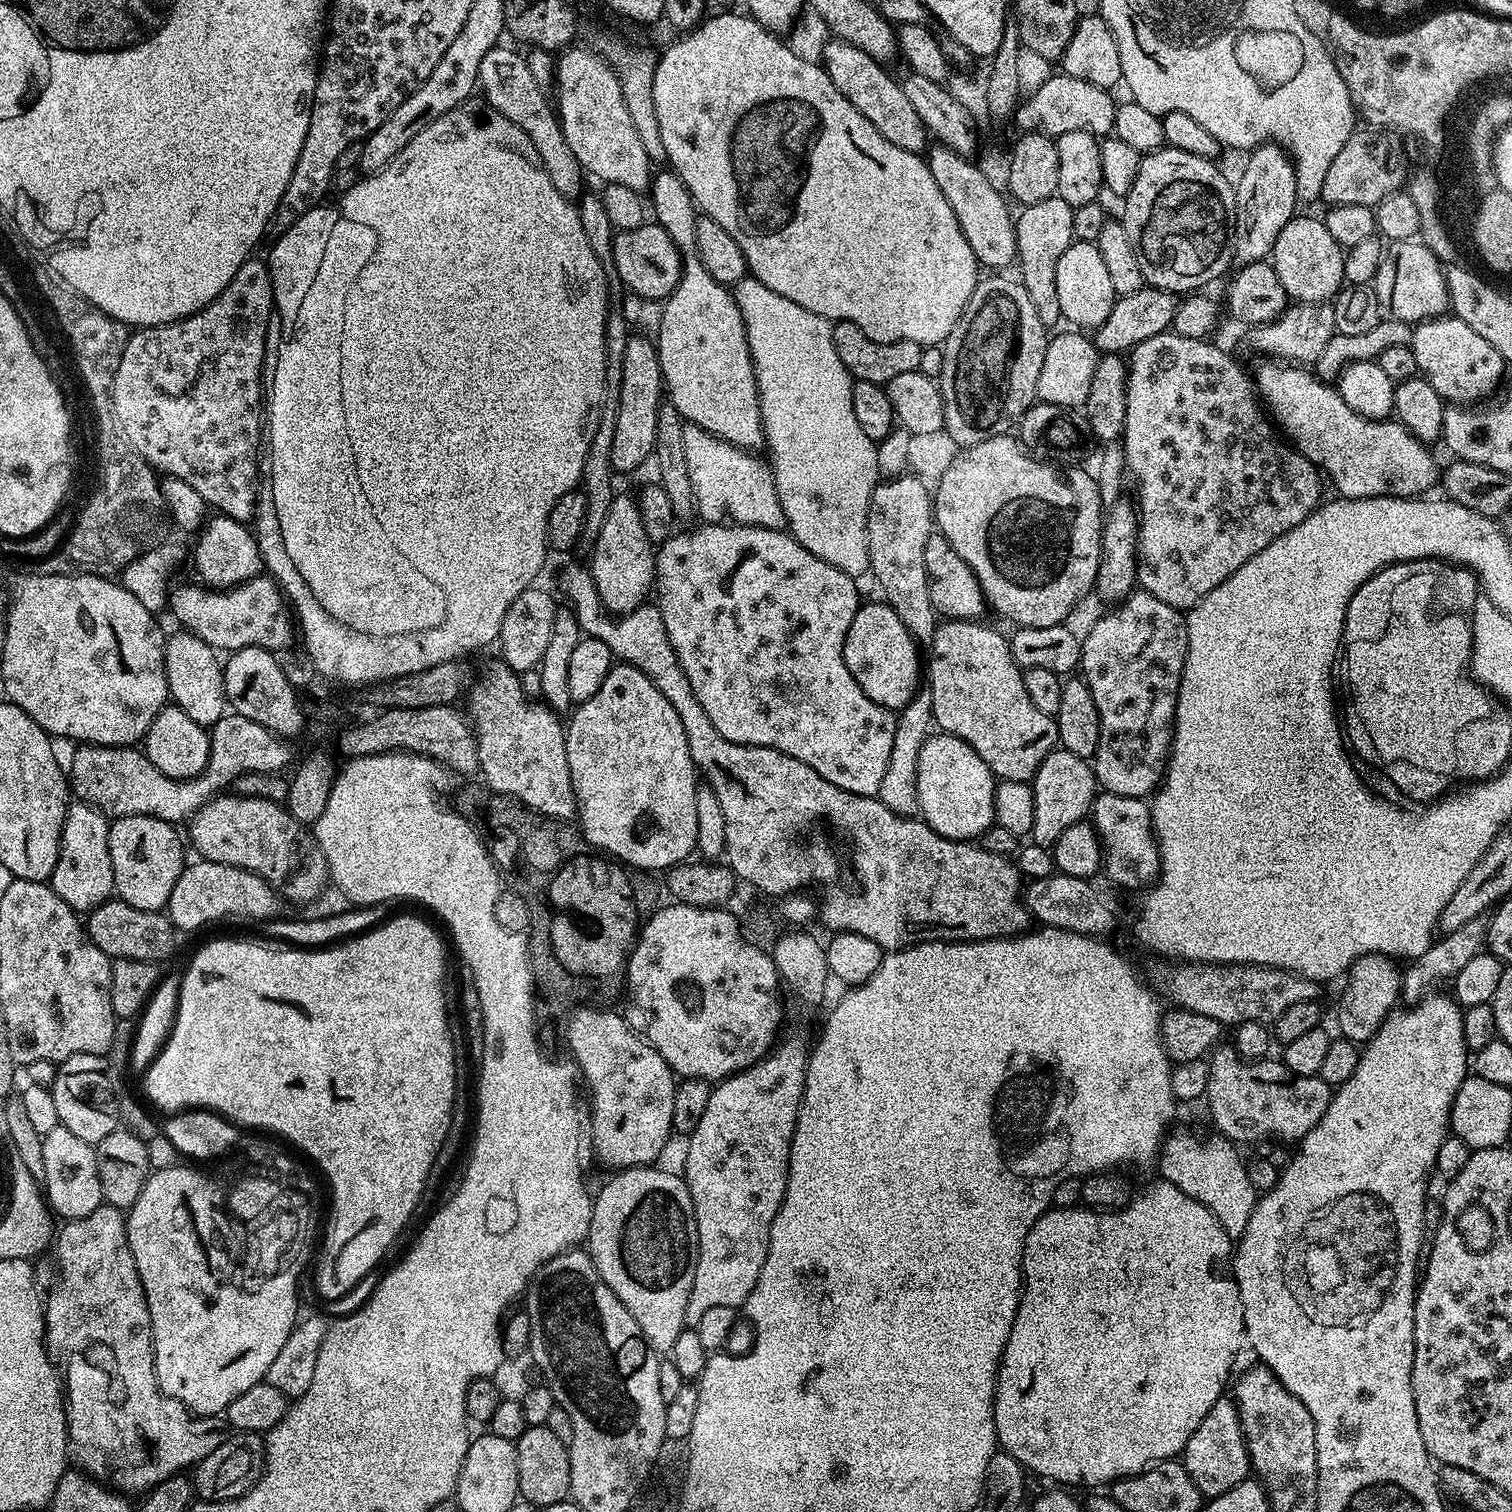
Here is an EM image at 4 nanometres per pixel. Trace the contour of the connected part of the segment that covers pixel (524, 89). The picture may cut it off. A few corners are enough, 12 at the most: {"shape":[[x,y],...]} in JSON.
{"shape":[[525,57],[482,58],[483,99],[534,142],[554,190],[572,202],[584,167]]}

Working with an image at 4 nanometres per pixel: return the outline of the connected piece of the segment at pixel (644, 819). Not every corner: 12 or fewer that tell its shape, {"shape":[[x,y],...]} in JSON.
{"shape":[[617,663],[564,733],[584,839],[636,870],[693,855],[674,706]]}

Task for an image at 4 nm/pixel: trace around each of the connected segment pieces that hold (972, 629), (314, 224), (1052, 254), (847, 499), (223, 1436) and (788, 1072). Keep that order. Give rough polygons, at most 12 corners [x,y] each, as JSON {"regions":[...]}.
{"regions":[[[937,623],[932,719],[996,778],[1031,781],[1058,726],[1007,635]],[[311,208],[266,263],[280,331],[296,329],[340,217]],[[1062,197],[1021,207],[1019,279],[1038,318],[1061,323],[1058,258],[1074,243]],[[734,295],[787,531],[869,571],[877,441],[833,321]],[[125,1213],[54,1236],[70,1460],[147,1493],[226,1442],[156,1381]],[[810,1039],[713,1087],[684,1156],[685,1325],[739,1309],[786,1194]]]}

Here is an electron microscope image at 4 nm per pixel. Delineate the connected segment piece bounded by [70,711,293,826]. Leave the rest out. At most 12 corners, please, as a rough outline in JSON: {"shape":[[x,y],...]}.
{"shape":[[229,711],[208,767],[175,780],[136,746],[77,747],[70,788],[109,818],[191,821],[291,743]]}

